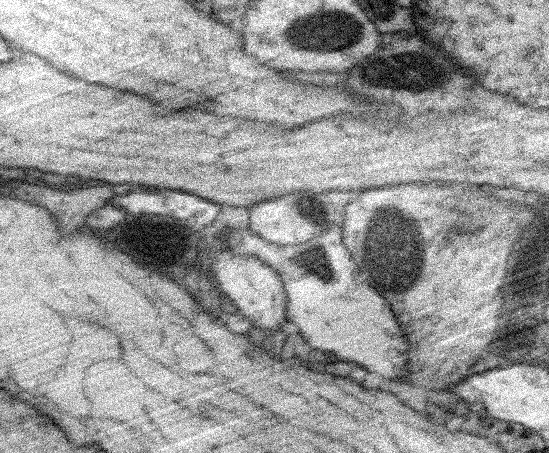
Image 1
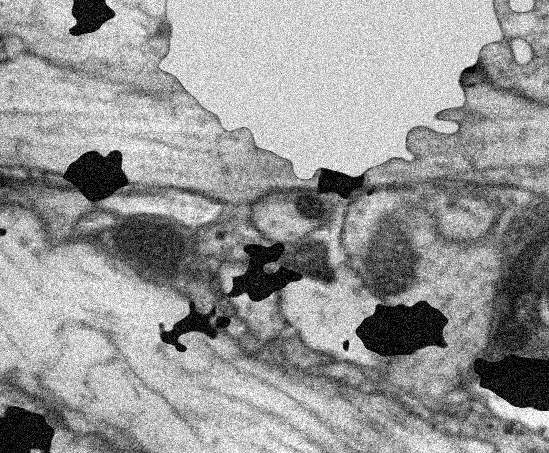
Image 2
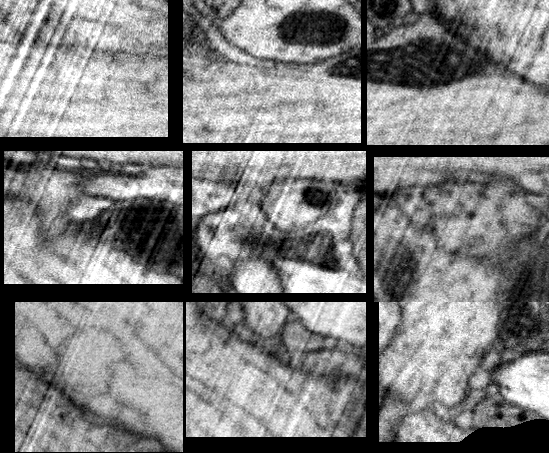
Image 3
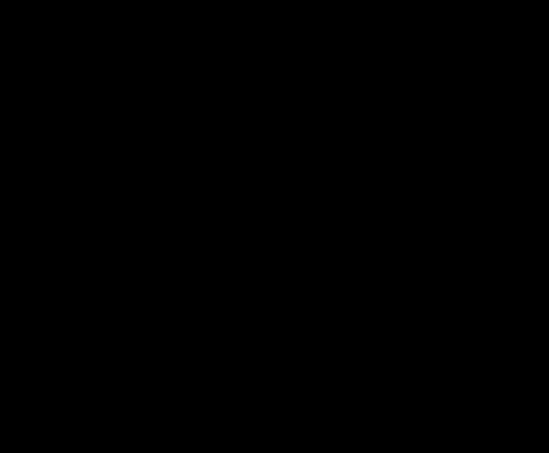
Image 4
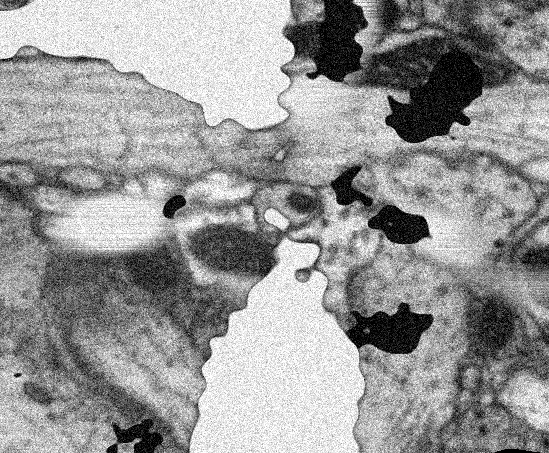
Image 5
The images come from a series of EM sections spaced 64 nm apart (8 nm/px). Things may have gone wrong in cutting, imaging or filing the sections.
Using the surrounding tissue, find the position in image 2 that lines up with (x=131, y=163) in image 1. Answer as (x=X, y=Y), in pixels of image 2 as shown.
(x=131, y=163)

